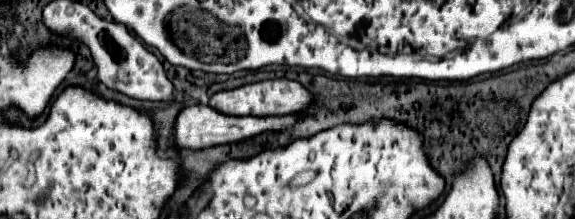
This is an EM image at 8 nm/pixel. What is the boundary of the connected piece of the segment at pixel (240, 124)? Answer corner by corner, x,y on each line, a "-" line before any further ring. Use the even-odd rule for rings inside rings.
186,106
178,112
176,122
174,122
174,146
178,150
200,150
200,148
208,148
208,146
216,146
216,144
228,144
228,142
240,142
244,138
256,136
264,130
282,130
286,126
290,126
298,116
266,116
266,118
258,118
258,116
226,116
220,114
216,110
212,110
210,106

